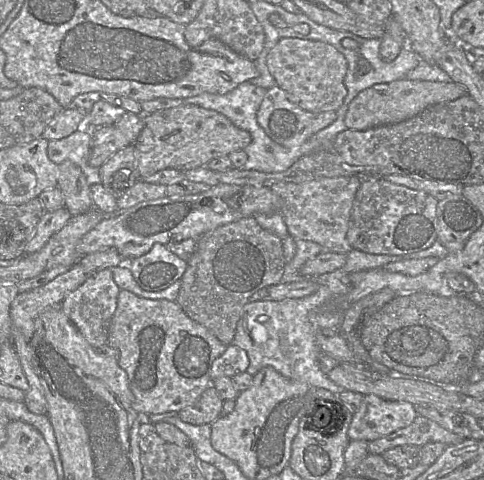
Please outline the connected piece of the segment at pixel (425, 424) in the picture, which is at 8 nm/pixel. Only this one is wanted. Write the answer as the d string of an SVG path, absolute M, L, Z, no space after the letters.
M418 415L415 420L405 428L399 429L389 435L368 442L369 454L381 455L385 451L403 445L421 447L427 443L440 442L446 446L462 442L464 438L452 433L436 422Z

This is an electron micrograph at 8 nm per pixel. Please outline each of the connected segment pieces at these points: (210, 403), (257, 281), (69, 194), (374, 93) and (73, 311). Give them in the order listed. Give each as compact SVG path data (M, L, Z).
M209 386L193 405L179 411L177 416L192 425L212 424L220 417L223 403L216 389Z
M254 217L242 218L219 226L196 241L194 253L187 261L186 271L181 278L176 302L188 317L206 327L219 341L228 346L233 342L243 307L257 291L282 282L286 264L283 240L263 229Z
M70 160L58 165L58 185L64 205L72 216L93 208L90 186L81 168Z
M399 79L388 83L375 84L362 90L350 102L344 121L349 129L367 130L377 126L390 125L408 120L426 108L456 100L468 94L467 89L452 82Z
M111 268L88 278L61 302L60 307L86 341L95 349L107 344L109 326L117 308L120 288L113 279Z

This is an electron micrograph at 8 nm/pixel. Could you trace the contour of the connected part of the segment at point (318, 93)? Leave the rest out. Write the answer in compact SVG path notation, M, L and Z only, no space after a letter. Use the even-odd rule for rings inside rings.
M282 38L266 57L269 73L287 98L309 112L337 111L347 95L345 77L348 63L331 44L300 38Z

